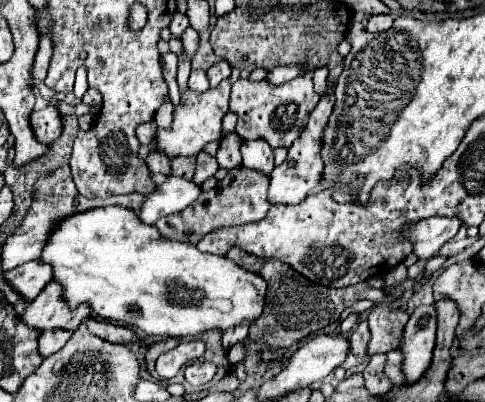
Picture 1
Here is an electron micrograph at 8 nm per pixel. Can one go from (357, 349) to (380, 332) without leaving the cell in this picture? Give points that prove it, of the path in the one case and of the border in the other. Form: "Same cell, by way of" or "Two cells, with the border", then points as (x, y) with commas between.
Two cells, with the border (368, 321), (369, 328), (371, 330), (371, 339), (368, 344), (368, 358)

